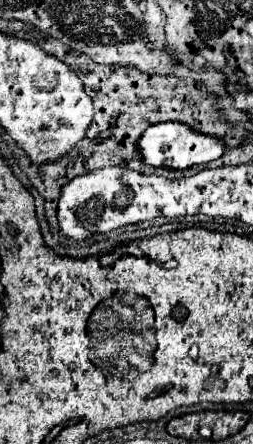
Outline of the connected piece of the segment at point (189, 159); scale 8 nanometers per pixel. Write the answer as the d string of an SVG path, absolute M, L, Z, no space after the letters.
M159 122L149 126L137 144L147 164L173 168L173 170L185 170L193 164L207 164L225 154L225 144L217 136L195 132L195 128L187 128L185 124L179 124L179 122Z

